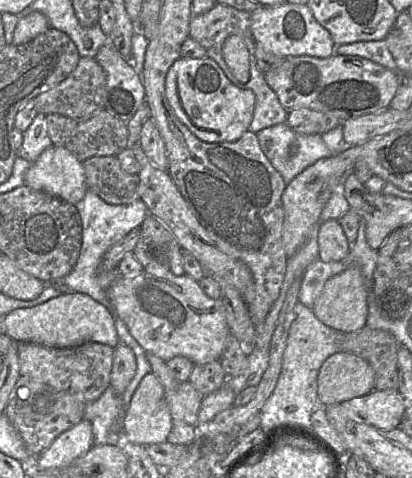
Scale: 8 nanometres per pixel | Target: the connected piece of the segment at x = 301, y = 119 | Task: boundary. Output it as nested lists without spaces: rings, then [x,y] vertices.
[[[296,108],[288,110],[286,123],[295,132],[312,135],[324,134],[339,126],[344,121],[324,112],[314,111],[308,108]]]

